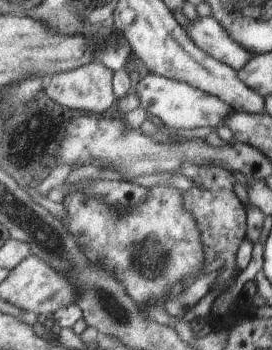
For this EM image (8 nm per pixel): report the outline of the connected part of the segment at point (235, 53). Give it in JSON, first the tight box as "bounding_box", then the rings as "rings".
{"bounding_box":[184,17,254,71],"rings":[[[198,17],[196,21],[190,21],[192,25],[188,30],[184,30],[190,39],[204,53],[213,57],[216,61],[225,63],[234,71],[242,69],[246,62],[254,57],[254,54],[242,47],[226,33],[216,19],[212,17]]]}

